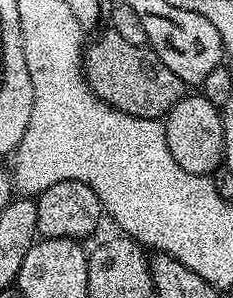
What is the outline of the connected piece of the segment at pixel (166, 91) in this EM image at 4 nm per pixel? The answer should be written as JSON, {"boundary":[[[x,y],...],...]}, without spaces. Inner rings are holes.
{"boundary":[[[105,30],[105,33],[91,44],[83,52],[83,71],[89,90],[103,103],[117,108],[123,114],[161,120],[169,115],[175,102],[187,95],[185,83],[175,74],[171,74],[167,66],[163,66],[152,48],[131,46],[131,42],[123,42],[123,38],[119,38],[119,34],[111,30]]]}

